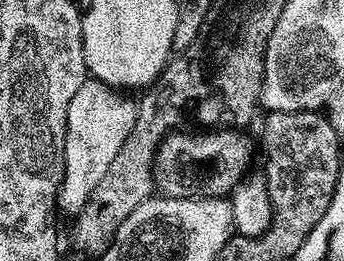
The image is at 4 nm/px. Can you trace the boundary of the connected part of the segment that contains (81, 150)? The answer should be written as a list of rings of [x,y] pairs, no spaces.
[[[88,78],[81,86],[81,90],[77,90],[77,94],[73,94],[73,102],[69,102],[67,129],[65,130],[63,180],[59,183],[57,197],[57,208],[60,213],[74,214],[81,211],[85,202],[89,200],[89,194],[93,194],[93,190],[97,188],[97,182],[101,182],[101,178],[105,178],[105,170],[109,170],[109,165],[117,155],[117,150],[121,150],[121,146],[125,146],[125,138],[129,138],[135,125],[136,105],[132,101],[130,104],[123,96],[126,95],[120,94],[114,88],[108,88],[107,85],[94,78]]]

